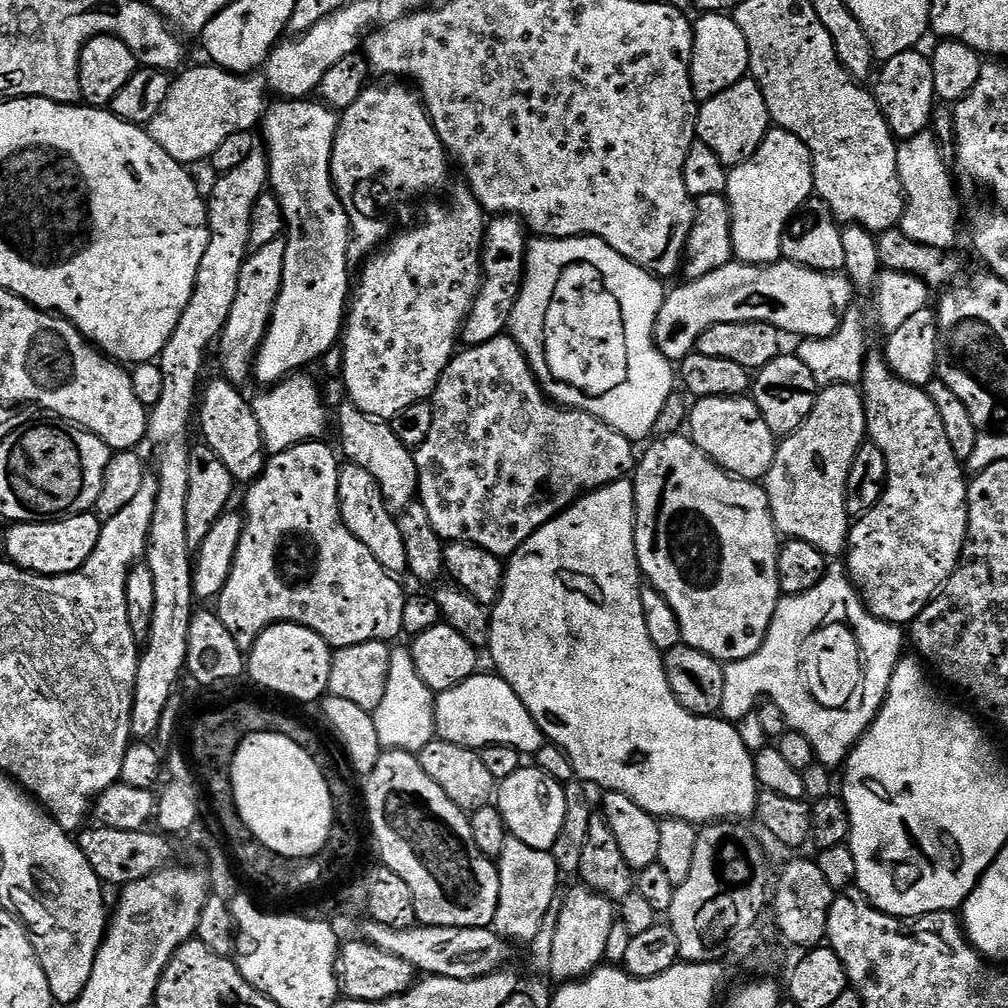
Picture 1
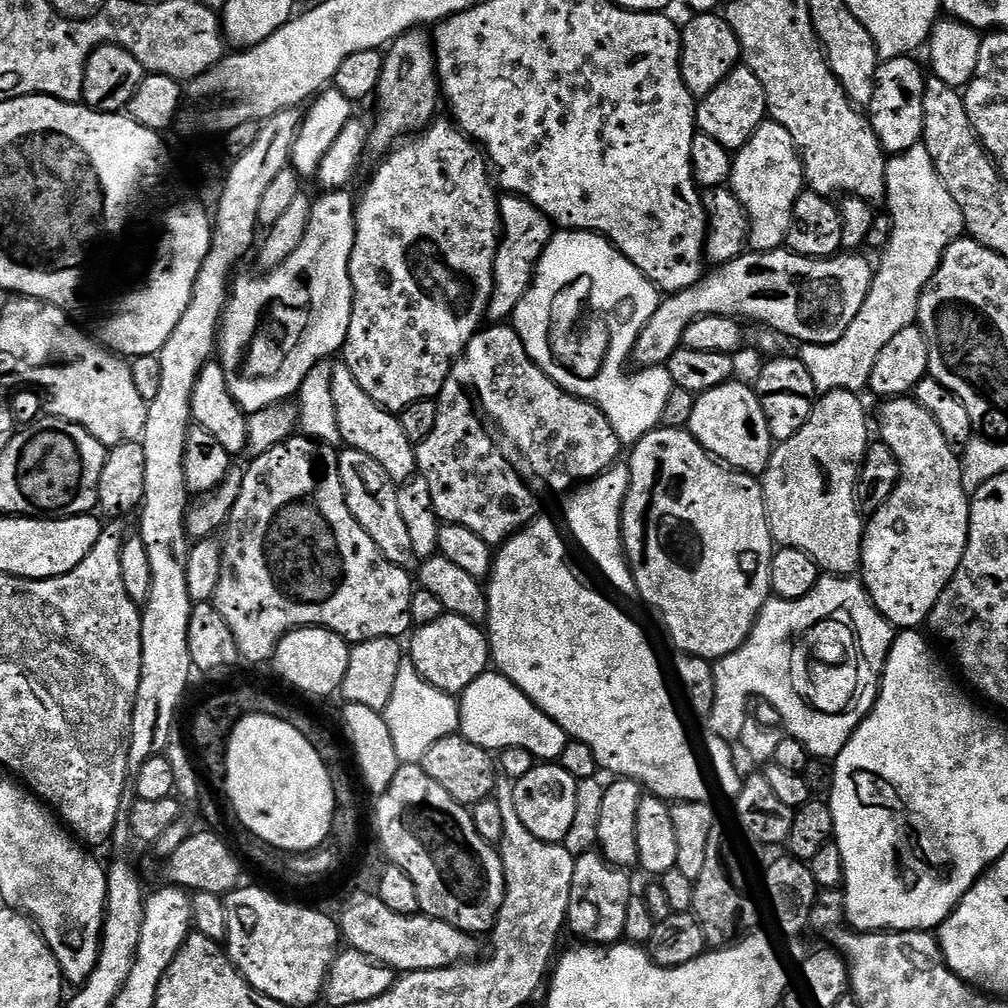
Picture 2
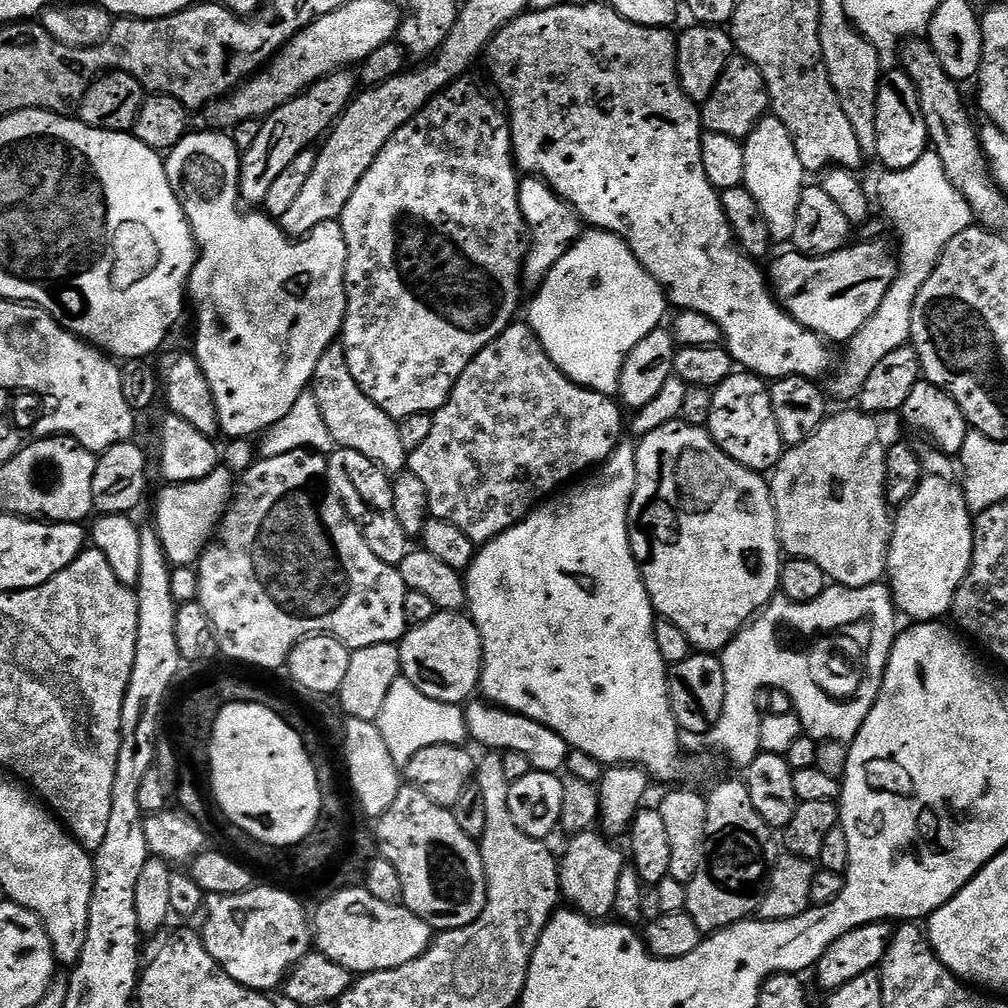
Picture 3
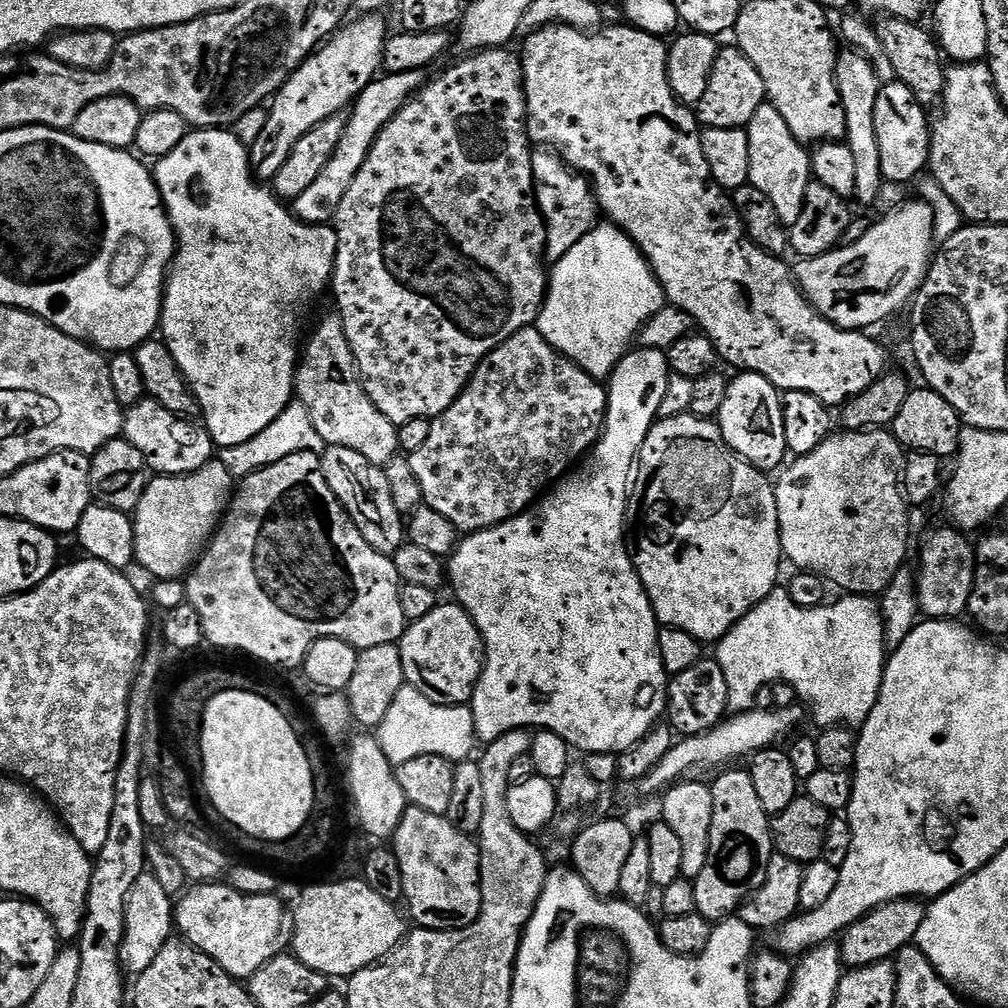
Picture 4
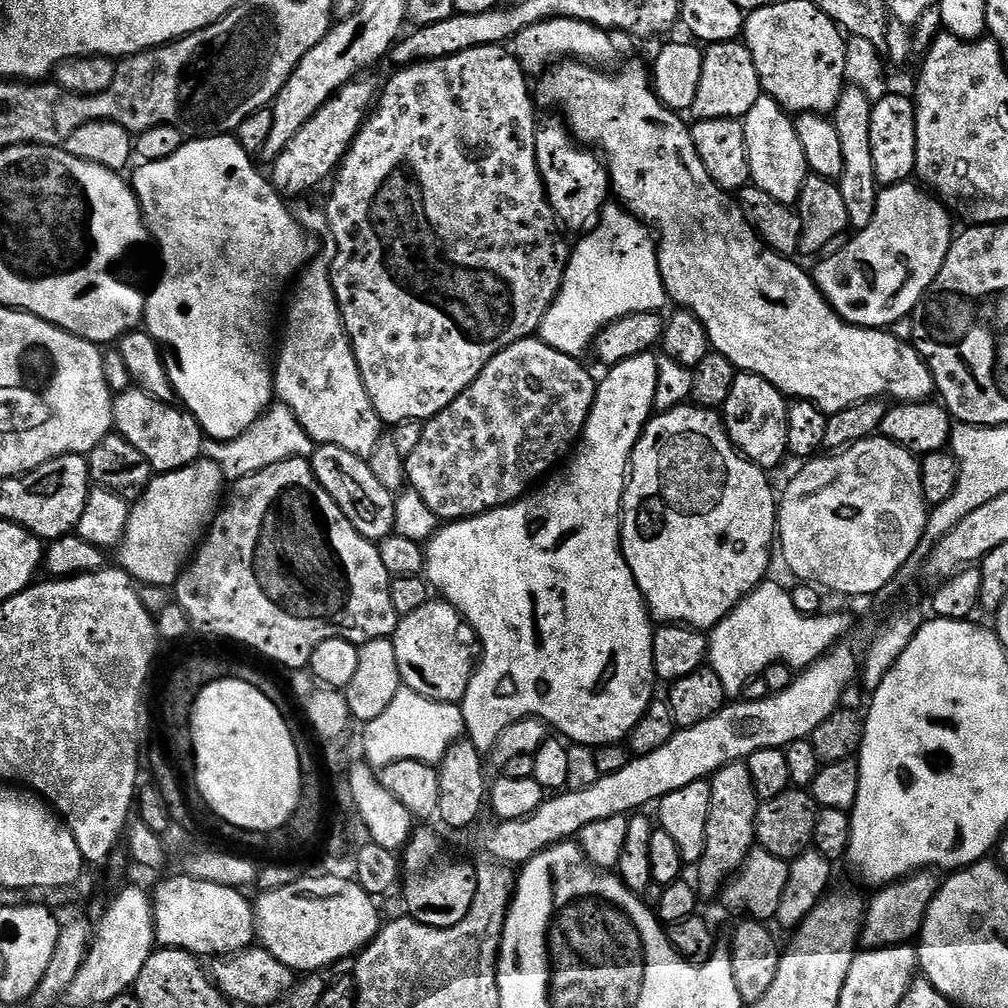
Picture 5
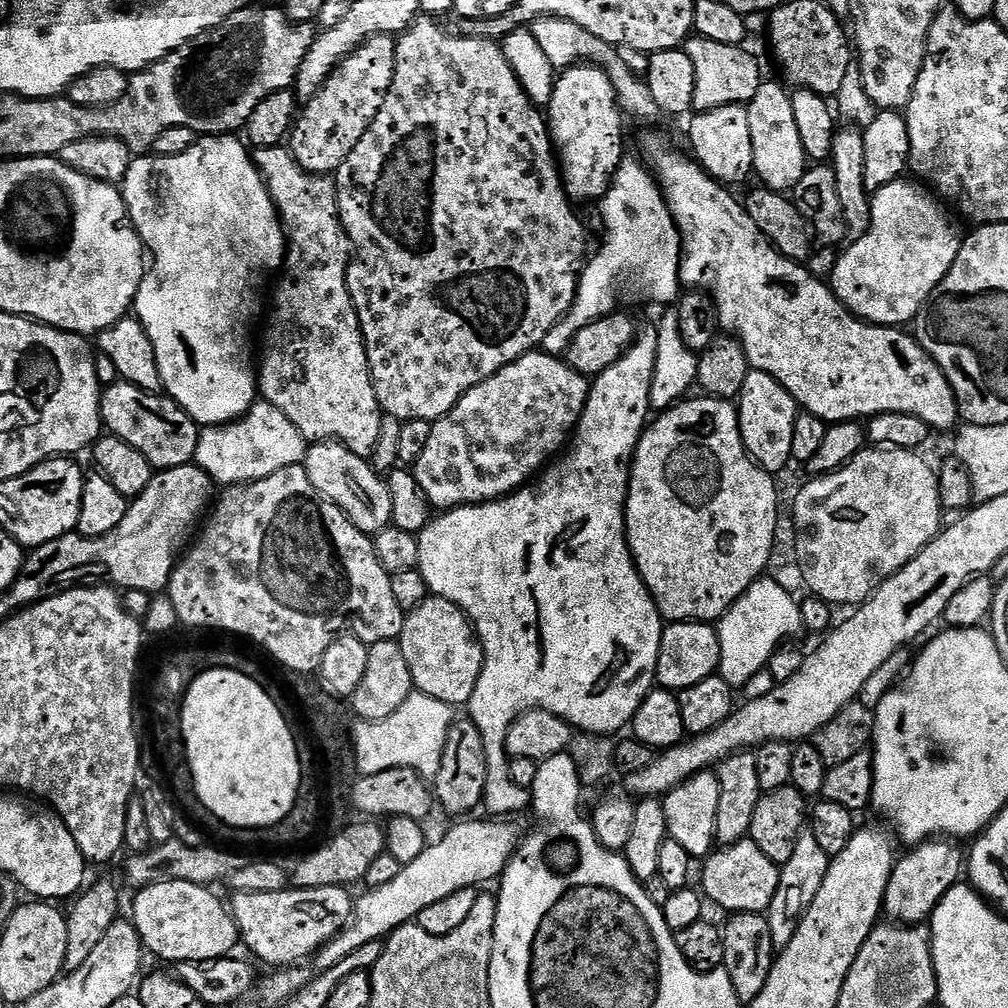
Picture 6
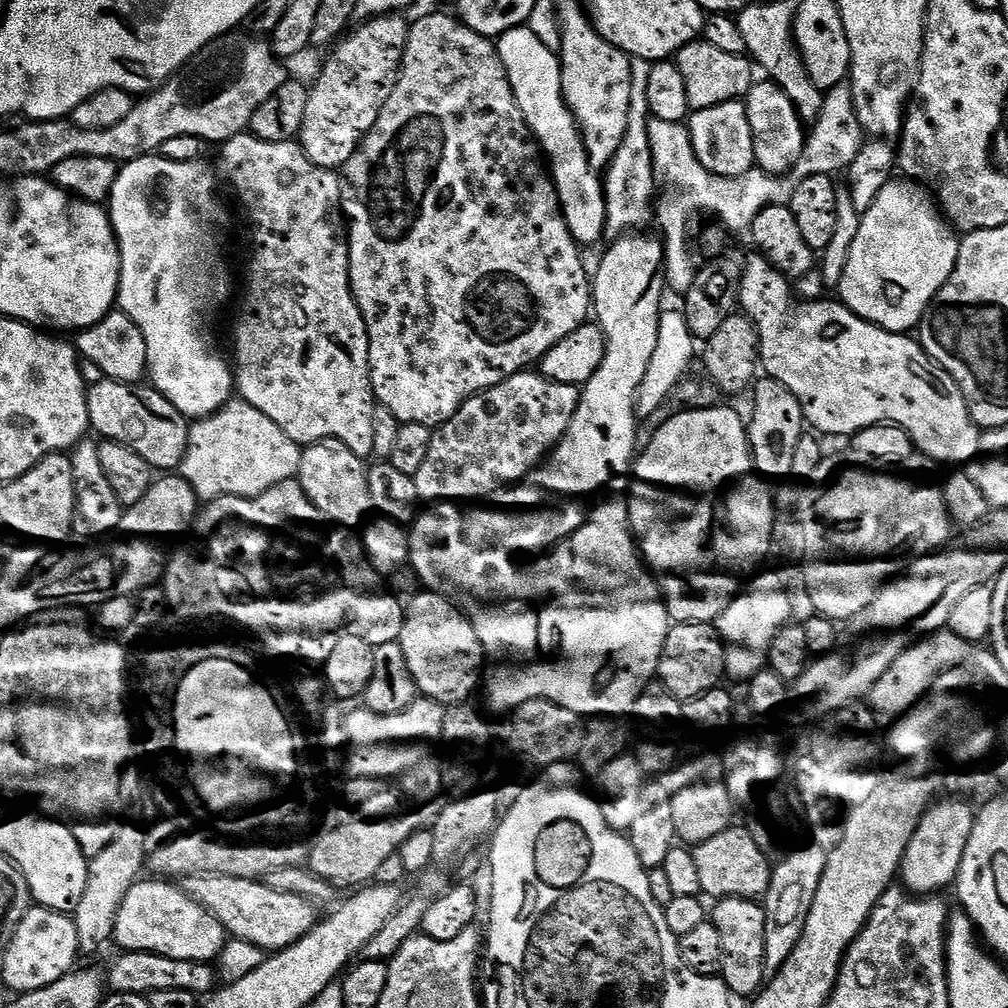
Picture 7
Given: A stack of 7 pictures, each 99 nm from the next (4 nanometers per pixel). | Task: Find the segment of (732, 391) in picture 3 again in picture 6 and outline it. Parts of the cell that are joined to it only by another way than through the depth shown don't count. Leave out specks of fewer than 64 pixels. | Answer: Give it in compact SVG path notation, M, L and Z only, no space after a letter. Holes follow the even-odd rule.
M749 370L742 383L736 414L744 449L769 474L793 463L790 442L794 435L794 418L798 415L796 400L770 374Z

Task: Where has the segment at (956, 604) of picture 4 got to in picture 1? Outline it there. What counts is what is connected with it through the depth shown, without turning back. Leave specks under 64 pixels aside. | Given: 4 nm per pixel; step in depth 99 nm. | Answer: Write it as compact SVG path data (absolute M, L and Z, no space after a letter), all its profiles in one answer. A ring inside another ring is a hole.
M883 355L867 357L862 395L864 417L868 419L867 435L886 458L888 481L880 501L851 525L846 572L873 616L887 624L908 626L918 614L922 614L924 607L943 588L960 562L968 537L969 481L966 476L964 480L965 469L954 450L950 450L946 426L942 426L942 418L927 391L894 375Z

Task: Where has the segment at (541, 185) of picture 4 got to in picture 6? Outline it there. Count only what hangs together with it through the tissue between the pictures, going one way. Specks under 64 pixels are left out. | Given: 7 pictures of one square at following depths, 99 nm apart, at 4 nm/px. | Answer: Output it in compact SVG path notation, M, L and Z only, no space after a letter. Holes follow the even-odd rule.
M579 62L563 69L552 85L552 97L546 105L546 119L569 200L577 205L588 204L591 200L603 201L614 174L626 159L626 117L620 111L614 85L606 72L591 62Z

